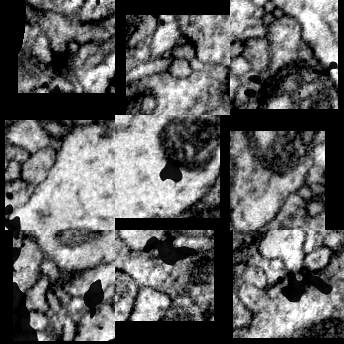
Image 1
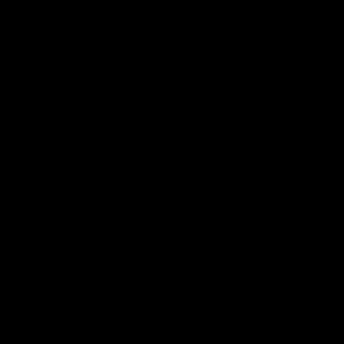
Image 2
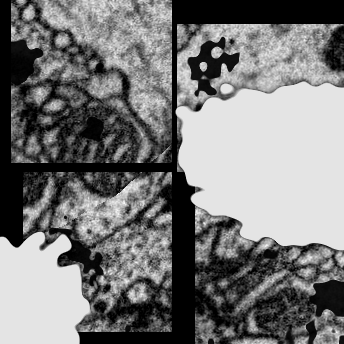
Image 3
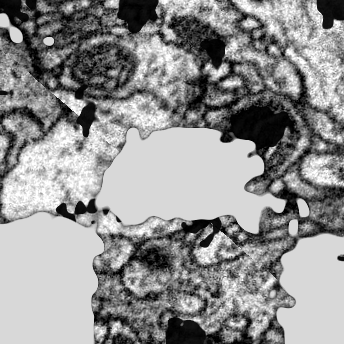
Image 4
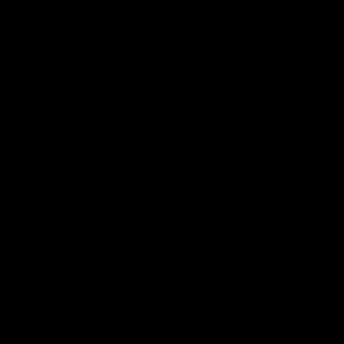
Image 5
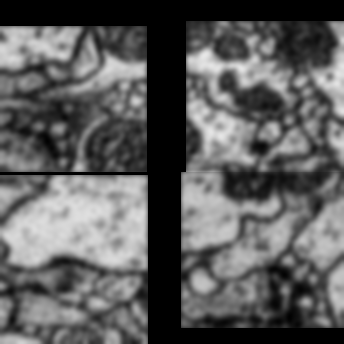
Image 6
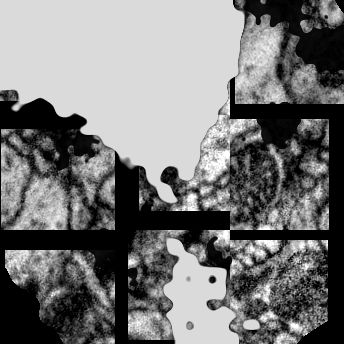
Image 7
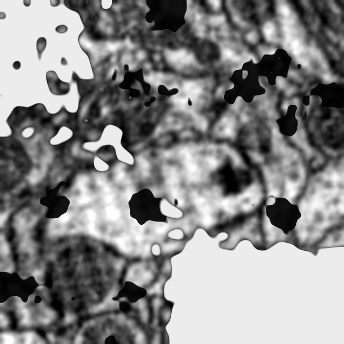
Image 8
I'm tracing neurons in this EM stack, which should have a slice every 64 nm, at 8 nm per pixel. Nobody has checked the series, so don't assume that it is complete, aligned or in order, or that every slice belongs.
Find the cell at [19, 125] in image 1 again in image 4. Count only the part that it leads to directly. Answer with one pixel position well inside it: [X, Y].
[22, 128]

